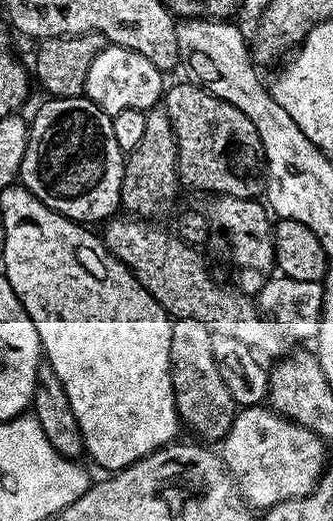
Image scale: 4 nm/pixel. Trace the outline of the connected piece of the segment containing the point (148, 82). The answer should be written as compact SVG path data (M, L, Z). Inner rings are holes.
M109 44L94 59L94 63L90 63L90 71L86 71L86 83L84 84L83 96L90 98L103 113L109 115L118 111L126 111L127 109L155 109L161 104L162 98L166 92L165 74L158 67L154 67L154 63L150 63L150 59L146 59L146 55L138 55L129 49L123 49L120 45Z

